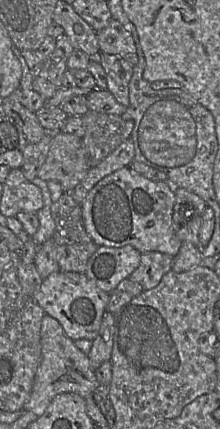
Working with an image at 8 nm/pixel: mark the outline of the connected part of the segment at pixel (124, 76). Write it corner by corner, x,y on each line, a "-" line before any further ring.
100,53
96,58
103,66
107,90
116,101
126,108
129,106
129,82
133,74
133,66
121,57

